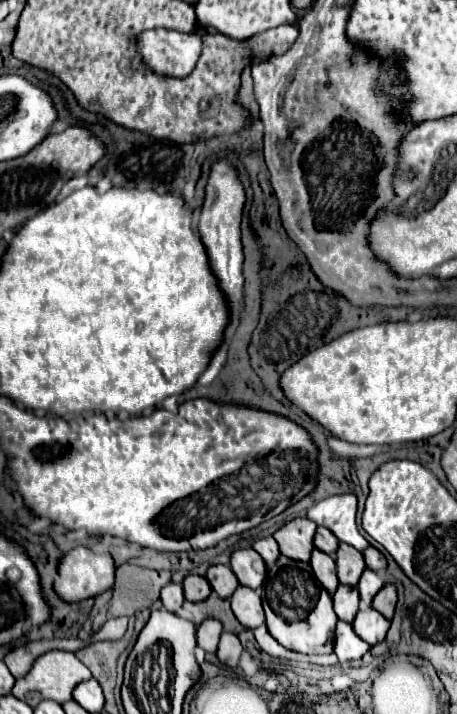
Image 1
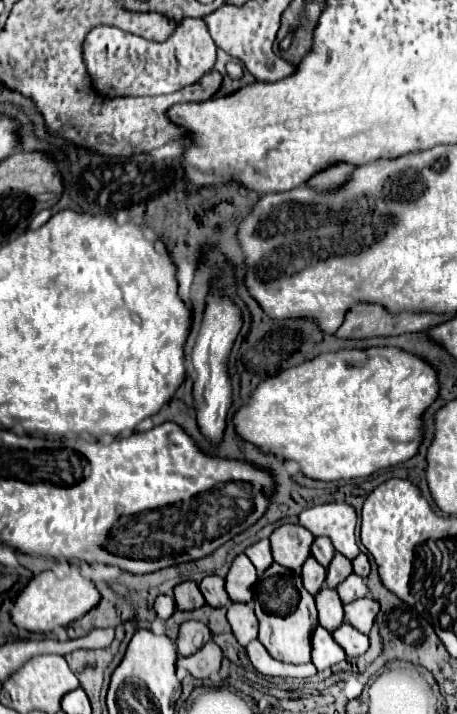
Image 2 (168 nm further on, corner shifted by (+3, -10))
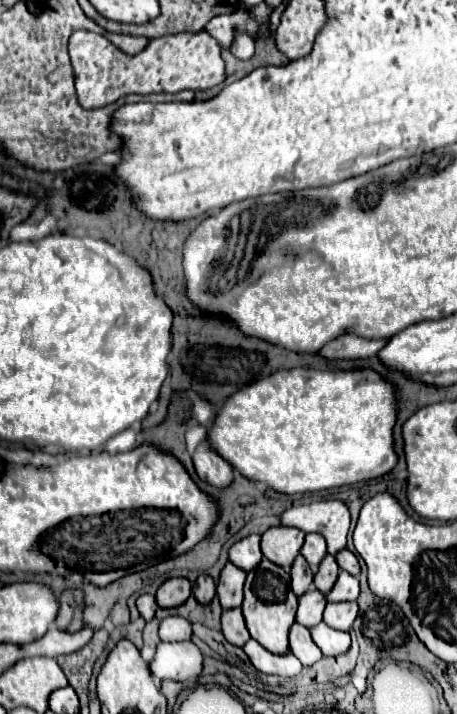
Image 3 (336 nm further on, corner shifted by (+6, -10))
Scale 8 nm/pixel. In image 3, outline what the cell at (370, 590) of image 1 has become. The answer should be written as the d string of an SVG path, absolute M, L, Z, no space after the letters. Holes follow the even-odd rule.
M342 570L334 588L326 595L326 599L328 602L355 601L358 598L358 592L360 592L358 578Z

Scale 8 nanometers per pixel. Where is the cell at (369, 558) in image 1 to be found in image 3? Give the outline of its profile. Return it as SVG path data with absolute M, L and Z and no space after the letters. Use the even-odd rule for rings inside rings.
M342 550L336 554L336 560L338 560L338 566L346 572L350 572L352 576L358 576L360 574L360 564L358 564L358 558L350 552L350 550Z

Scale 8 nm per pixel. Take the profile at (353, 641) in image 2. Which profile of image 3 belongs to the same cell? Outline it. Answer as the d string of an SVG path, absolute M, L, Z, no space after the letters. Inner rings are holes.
M318 624L316 628L310 630L318 648L322 650L324 656L340 656L340 654L346 654L350 644L352 644L352 638L350 634L342 632L342 630L336 630L336 628L330 628L328 624Z

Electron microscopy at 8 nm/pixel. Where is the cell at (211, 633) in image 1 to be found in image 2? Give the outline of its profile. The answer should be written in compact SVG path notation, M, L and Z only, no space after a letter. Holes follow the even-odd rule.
M197 620L183 622L179 626L179 638L177 638L179 656L189 656L197 652L197 648L201 648L209 638L211 638L211 632L203 622L197 622Z

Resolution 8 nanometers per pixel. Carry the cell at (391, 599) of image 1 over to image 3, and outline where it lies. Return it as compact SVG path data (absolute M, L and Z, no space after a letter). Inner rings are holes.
M338 602L328 604L324 610L324 622L336 630L350 632L354 620L358 618L358 604L356 602Z

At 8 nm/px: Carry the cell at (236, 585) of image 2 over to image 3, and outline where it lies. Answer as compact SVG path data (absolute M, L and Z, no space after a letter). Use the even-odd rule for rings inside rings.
M228 562L218 580L218 598L222 608L238 608L242 604L242 588L244 588L246 572L232 562Z

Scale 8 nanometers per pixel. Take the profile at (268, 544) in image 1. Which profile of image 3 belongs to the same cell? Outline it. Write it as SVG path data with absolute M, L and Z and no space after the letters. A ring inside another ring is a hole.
M258 534L246 536L230 548L230 562L240 566L244 572L250 572L252 568L256 568L262 558L264 556L260 550L260 536Z

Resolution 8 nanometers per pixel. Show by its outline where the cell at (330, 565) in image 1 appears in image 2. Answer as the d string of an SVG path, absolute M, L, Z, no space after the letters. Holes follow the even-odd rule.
M309 556L303 564L303 570L301 570L301 578L303 578L303 586L309 594L317 594L321 590L321 586L325 584L325 568L313 558Z

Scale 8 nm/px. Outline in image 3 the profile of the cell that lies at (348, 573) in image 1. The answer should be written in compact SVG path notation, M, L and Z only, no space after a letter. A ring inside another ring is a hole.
M328 554L328 556L322 560L322 564L320 564L320 568L318 568L316 576L314 576L314 586L316 586L320 592L328 594L328 592L332 590L334 582L338 580L338 572L340 572L340 566L338 566L336 558L334 558L332 554Z

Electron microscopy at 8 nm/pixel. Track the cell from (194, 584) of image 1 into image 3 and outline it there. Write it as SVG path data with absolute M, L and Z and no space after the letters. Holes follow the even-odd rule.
M170 578L166 580L158 592L156 592L156 600L160 608L176 608L182 606L192 594L192 584L186 578Z

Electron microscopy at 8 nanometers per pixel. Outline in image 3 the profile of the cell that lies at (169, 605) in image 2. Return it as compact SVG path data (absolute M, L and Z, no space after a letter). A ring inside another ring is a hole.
M142 594L142 596L136 600L136 606L138 606L142 618L146 618L148 622L156 616L156 608L158 608L158 604L156 604L156 598L154 598L152 594Z

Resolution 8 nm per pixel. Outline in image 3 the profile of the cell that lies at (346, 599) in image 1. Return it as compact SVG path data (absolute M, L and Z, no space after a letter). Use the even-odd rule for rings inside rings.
M312 586L308 592L304 592L300 596L300 606L298 606L296 622L306 626L306 628L314 628L316 624L322 622L324 608L326 608L326 596Z

